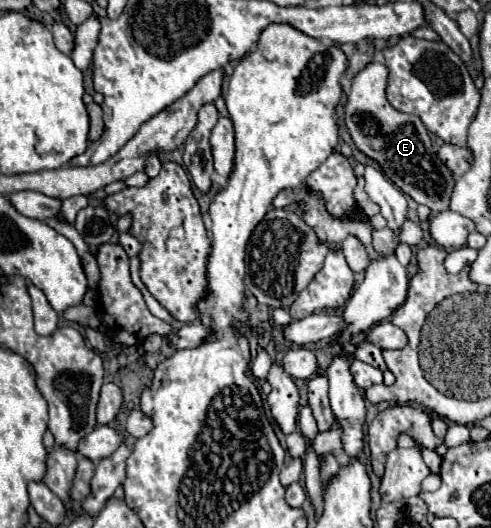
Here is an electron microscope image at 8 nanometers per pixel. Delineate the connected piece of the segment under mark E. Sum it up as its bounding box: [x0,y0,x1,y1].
[344,63,456,213]

